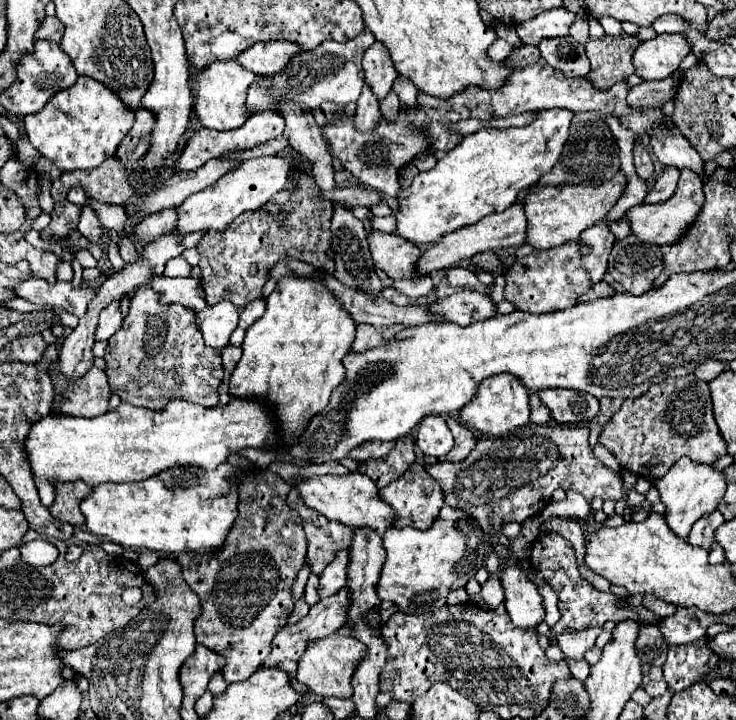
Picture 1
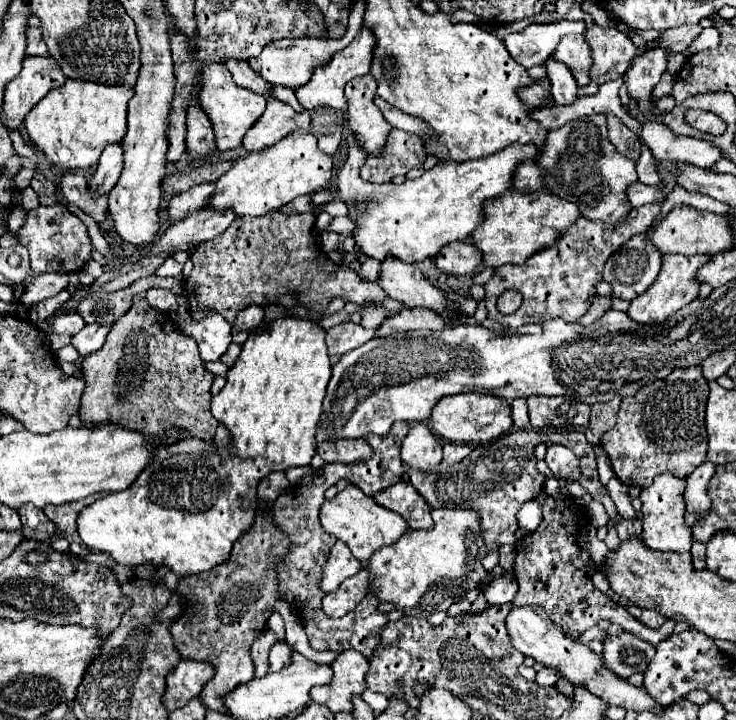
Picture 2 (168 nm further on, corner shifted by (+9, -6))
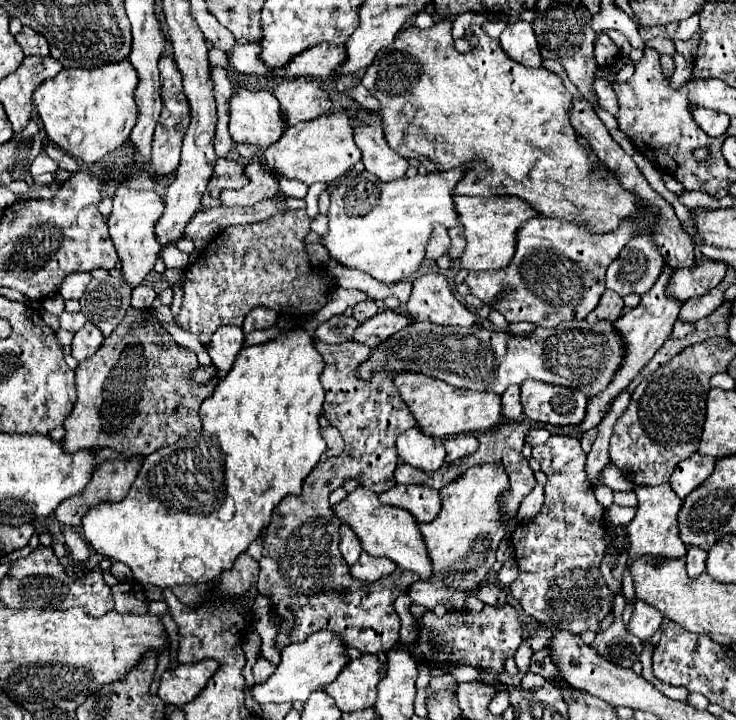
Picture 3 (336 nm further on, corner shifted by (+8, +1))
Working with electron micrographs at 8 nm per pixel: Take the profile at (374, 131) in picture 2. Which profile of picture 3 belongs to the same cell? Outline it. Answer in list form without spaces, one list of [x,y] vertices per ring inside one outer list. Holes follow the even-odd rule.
[[[349,98],[347,116],[353,120],[353,138],[361,150],[365,170],[381,180],[395,180],[403,176],[409,168],[407,160],[393,152],[383,136],[383,120],[369,110],[361,110],[359,104]]]

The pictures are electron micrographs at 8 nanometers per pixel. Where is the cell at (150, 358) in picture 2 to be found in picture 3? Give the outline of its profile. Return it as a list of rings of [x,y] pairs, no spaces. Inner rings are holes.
[[[129,308],[123,322],[107,336],[101,348],[83,360],[75,370],[75,386],[77,386],[77,402],[73,406],[71,416],[65,420],[65,438],[63,446],[67,452],[77,452],[81,448],[111,448],[119,454],[135,456],[135,454],[151,454],[163,446],[175,444],[179,438],[189,432],[199,432],[201,418],[199,406],[205,398],[215,392],[217,376],[207,384],[197,384],[193,380],[193,372],[199,368],[197,356],[193,350],[179,346],[173,336],[163,328],[151,310]]]

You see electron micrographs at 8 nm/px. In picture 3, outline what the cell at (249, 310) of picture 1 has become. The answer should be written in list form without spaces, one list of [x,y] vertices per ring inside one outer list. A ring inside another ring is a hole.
[[[257,306],[253,308],[247,316],[245,316],[245,322],[243,322],[243,332],[249,334],[253,330],[259,330],[259,328],[269,328],[269,326],[275,326],[277,322],[277,314],[269,308],[263,308],[263,306]]]

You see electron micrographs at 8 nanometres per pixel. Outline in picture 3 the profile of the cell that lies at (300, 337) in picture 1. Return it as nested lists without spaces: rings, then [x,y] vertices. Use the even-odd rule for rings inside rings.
[[[289,330],[279,334],[275,340],[269,340],[265,344],[257,344],[257,346],[247,346],[243,348],[235,362],[233,368],[227,372],[227,376],[217,384],[215,394],[209,396],[203,404],[201,404],[201,420],[203,420],[203,432],[207,432],[207,436],[215,436],[215,440],[179,440],[177,444],[165,446],[153,454],[149,454],[129,490],[129,494],[121,500],[121,502],[99,502],[95,506],[91,506],[87,510],[87,514],[83,516],[83,534],[85,540],[93,546],[95,552],[109,556],[113,560],[119,560],[123,564],[127,564],[133,570],[133,576],[137,582],[141,584],[155,584],[159,588],[165,586],[177,586],[182,584],[197,584],[197,582],[209,582],[209,580],[217,580],[219,574],[227,568],[231,568],[231,564],[235,562],[235,558],[245,552],[249,548],[249,544],[261,534],[261,528],[269,524],[271,520],[271,512],[273,508],[281,502],[283,496],[287,494],[299,494],[301,492],[301,482],[303,478],[311,472],[311,468],[319,462],[319,456],[325,452],[327,444],[321,436],[321,426],[319,426],[319,418],[321,418],[321,408],[323,408],[323,386],[321,386],[321,376],[323,372],[323,356],[317,352],[315,348],[315,338],[303,330]],[[217,492],[225,492],[224,502],[221,504],[215,514],[215,496]]]

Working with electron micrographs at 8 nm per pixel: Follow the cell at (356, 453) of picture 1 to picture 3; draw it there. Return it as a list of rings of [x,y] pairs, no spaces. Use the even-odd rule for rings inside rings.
[[[335,426],[323,428],[323,438],[327,442],[327,450],[325,450],[327,456],[337,456],[337,454],[341,454],[345,450],[345,440],[343,440],[341,432],[335,430]]]

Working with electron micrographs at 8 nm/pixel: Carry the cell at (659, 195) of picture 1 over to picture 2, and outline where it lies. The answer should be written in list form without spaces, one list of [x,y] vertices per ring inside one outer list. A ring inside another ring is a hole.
[[[662,203],[634,207],[620,225],[608,229],[604,229],[604,223],[580,217],[576,223],[566,227],[566,231],[562,231],[554,247],[544,247],[522,265],[498,267],[492,279],[484,285],[484,305],[488,309],[490,319],[500,321],[502,325],[506,323],[512,329],[518,329],[526,323],[540,323],[556,317],[570,323],[578,321],[590,309],[590,299],[596,297],[596,285],[602,281],[602,267],[606,259],[614,251],[618,251],[618,247],[622,247],[630,237],[644,233],[660,213],[660,207]],[[504,289],[516,289],[524,297],[522,307],[512,315],[502,315],[496,309],[496,299],[504,293]]]

